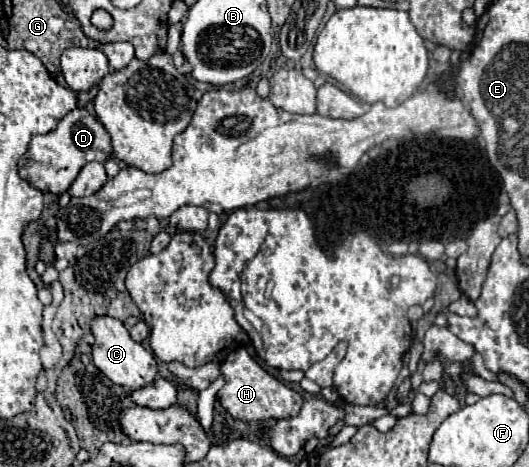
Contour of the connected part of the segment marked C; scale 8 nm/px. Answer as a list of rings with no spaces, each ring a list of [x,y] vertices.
[[[95,317],[93,319],[93,335],[95,335],[95,345],[93,345],[93,363],[101,373],[105,373],[115,385],[121,385],[129,391],[147,387],[149,383],[155,381],[157,377],[157,361],[151,351],[147,351],[143,345],[135,343],[129,337],[129,331],[123,327],[121,321],[113,317]]]

